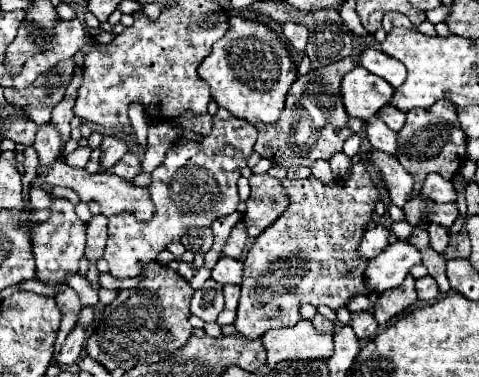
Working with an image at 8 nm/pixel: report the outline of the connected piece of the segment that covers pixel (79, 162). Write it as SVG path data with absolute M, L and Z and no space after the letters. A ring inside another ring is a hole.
M89 146L73 150L71 152L71 166L85 166L89 162L89 154L91 154L91 148Z

